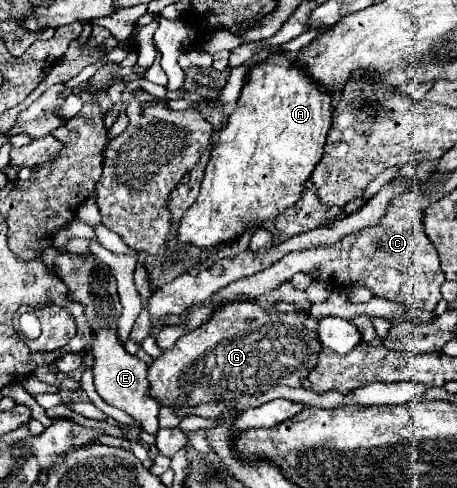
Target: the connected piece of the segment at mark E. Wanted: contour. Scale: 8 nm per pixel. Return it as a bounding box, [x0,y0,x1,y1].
[56,251,160,433]

